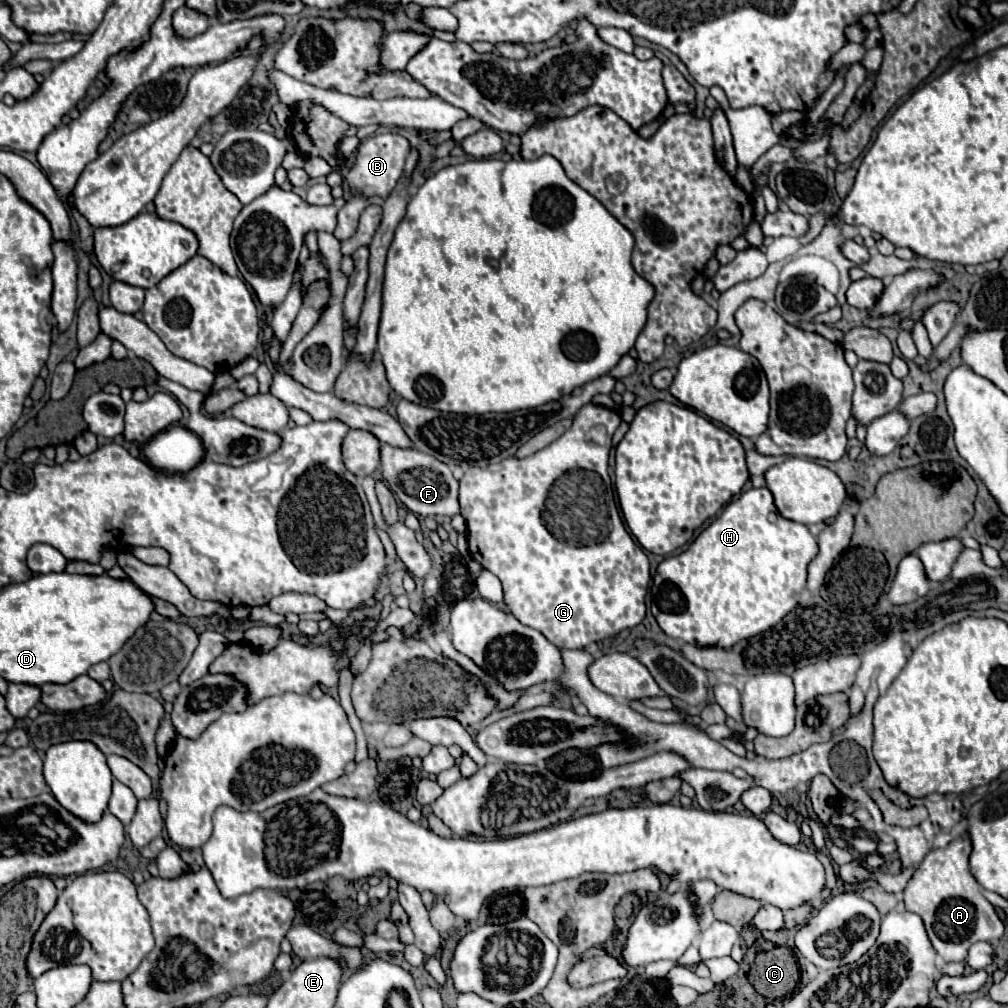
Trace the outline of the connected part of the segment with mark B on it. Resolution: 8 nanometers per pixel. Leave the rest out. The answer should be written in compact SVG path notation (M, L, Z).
M387 132L387 134L371 136L359 146L355 164L349 168L349 174L347 174L349 184L353 188L359 188L361 196L387 196L397 186L399 178L403 176L403 168L405 168L409 150L411 150L409 142L399 134Z

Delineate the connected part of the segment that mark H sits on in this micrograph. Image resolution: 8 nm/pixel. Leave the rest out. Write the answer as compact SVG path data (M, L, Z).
M751 488L733 500L685 552L665 558L659 564L651 588L651 612L661 630L671 638L681 638L695 646L729 648L739 640L773 628L799 604L799 596L807 584L807 566L815 554L817 542L807 526L781 518L767 488Z

